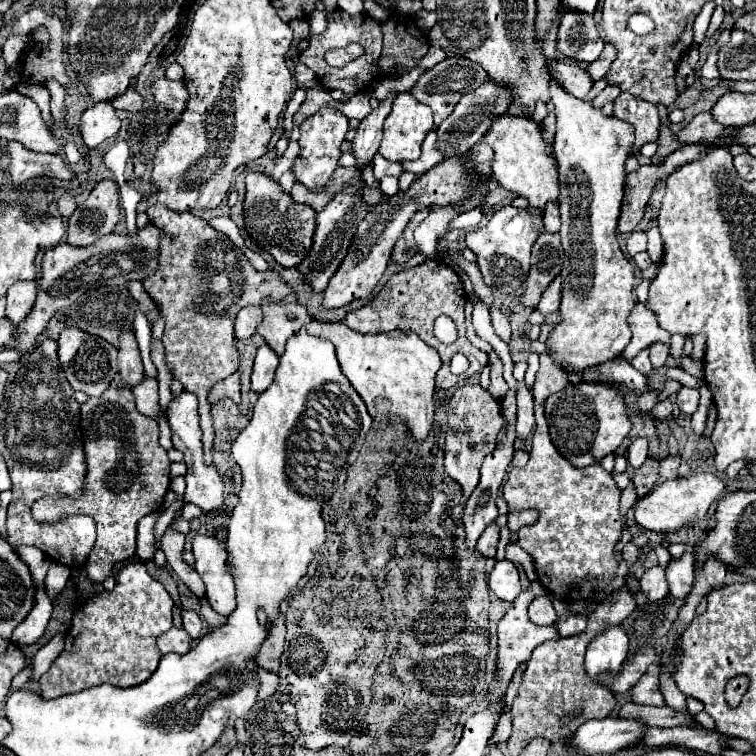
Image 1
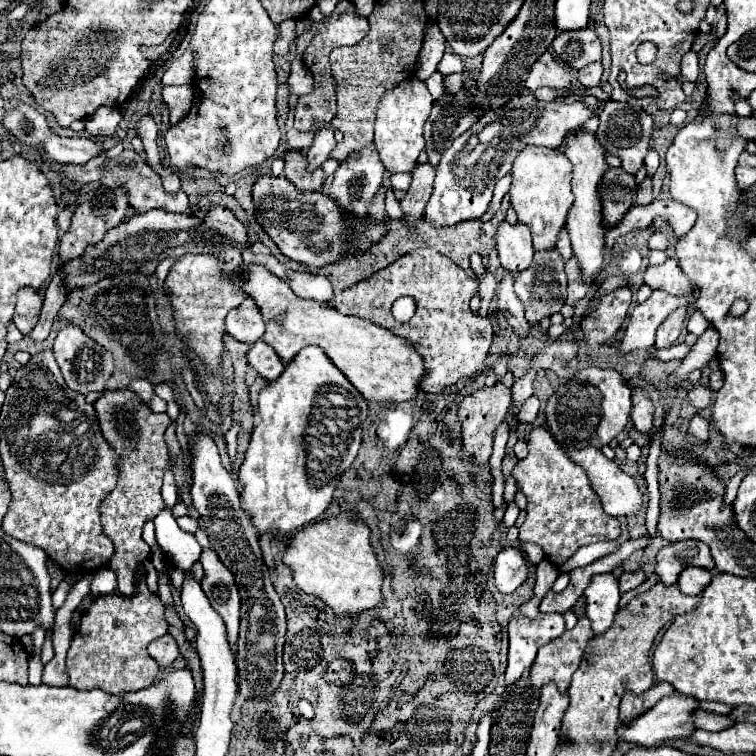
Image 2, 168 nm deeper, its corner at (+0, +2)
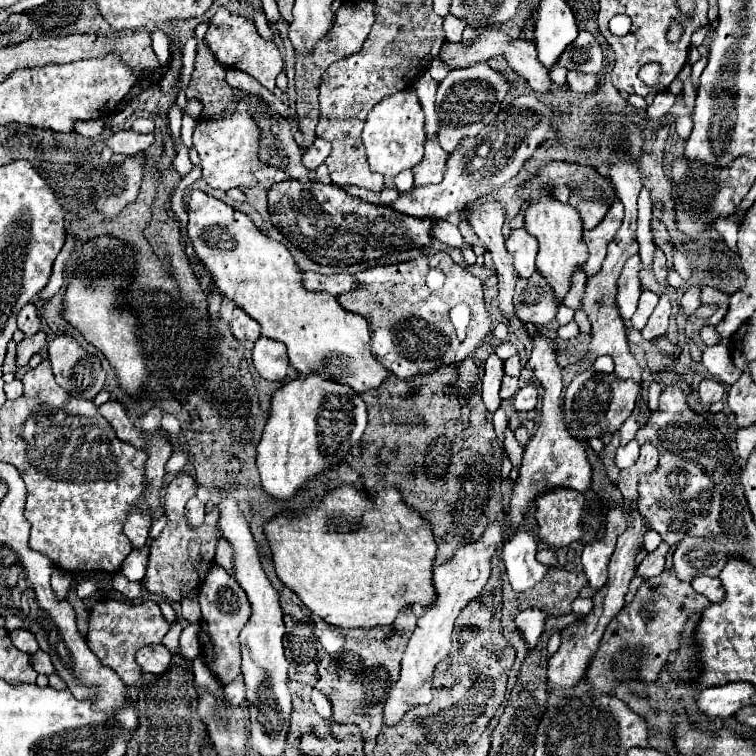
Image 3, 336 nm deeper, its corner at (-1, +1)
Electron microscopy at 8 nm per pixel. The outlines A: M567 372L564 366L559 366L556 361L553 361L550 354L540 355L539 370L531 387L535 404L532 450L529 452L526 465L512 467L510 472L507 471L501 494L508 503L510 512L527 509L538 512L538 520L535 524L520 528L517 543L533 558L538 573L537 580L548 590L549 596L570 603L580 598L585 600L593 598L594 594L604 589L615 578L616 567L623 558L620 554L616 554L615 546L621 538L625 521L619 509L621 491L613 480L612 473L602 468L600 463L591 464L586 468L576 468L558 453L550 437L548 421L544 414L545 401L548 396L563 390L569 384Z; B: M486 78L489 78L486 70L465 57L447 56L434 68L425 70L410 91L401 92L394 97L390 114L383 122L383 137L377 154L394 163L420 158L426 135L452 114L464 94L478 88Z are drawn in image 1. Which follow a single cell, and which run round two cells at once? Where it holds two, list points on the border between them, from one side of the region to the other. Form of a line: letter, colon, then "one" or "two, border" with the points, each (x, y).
A: one
B: two, border (408, 91), (431, 109), (432, 121), (435, 126)

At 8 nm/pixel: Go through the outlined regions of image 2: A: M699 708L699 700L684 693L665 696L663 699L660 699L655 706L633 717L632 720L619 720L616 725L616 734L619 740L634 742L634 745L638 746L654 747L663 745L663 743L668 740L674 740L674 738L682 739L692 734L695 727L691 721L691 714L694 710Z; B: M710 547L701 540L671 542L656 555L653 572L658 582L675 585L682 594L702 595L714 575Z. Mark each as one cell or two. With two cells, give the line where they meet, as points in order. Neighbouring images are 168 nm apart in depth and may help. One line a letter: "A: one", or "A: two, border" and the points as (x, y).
A: one
B: two, border (712, 571), (706, 567), (688, 565), (678, 575), (675, 585)

